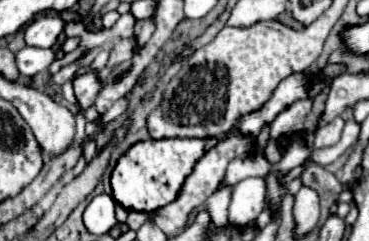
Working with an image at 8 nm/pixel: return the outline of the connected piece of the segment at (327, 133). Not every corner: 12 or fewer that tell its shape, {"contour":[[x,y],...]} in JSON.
{"contour":[[335,117],[317,127],[313,147],[333,147],[341,139],[345,121]]}

